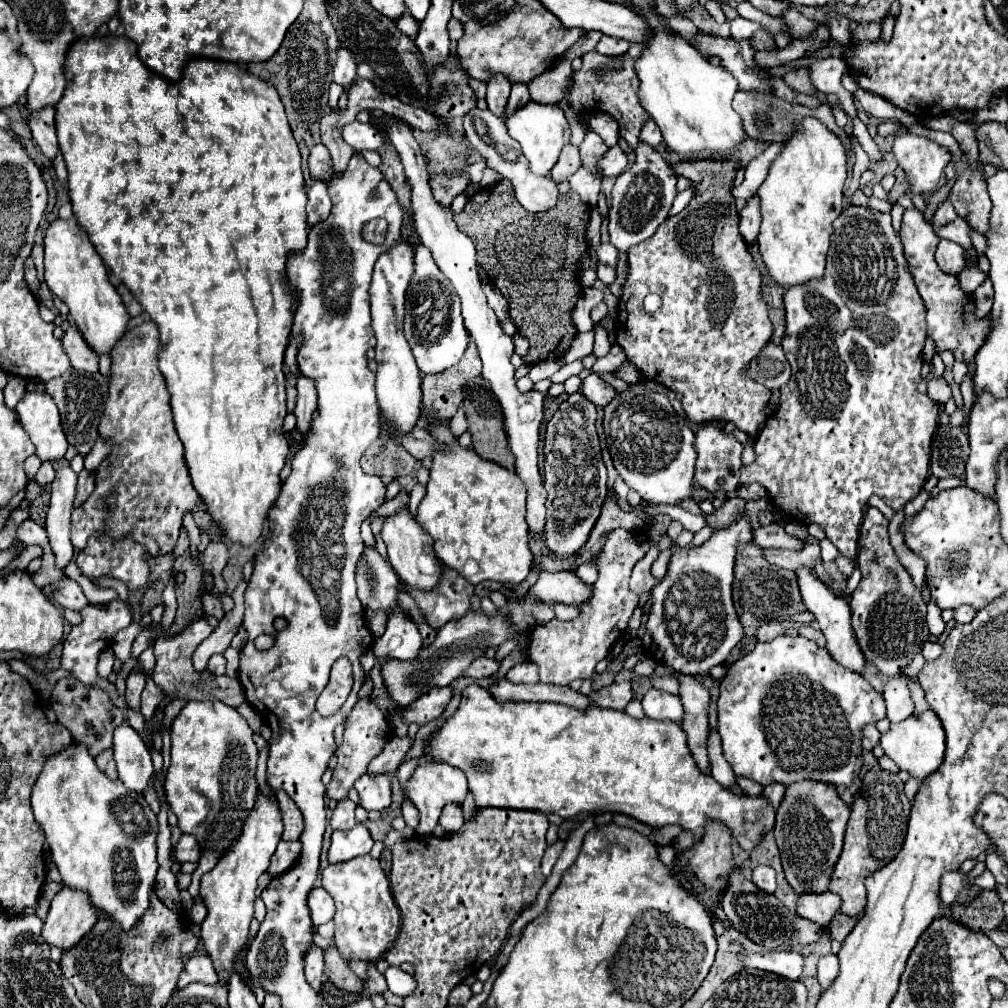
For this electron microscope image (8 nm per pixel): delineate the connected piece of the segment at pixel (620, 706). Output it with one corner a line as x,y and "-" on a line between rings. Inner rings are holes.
615,682
607,688
601,688
601,690
595,690
591,692
591,702
595,706
601,706
601,708
613,708
613,710
625,710
625,706
629,704
631,700
631,684
629,682

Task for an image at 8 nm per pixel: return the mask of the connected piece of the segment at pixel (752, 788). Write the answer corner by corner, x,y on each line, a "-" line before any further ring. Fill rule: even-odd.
737,778
737,784
741,786
741,790
747,794
747,796
761,796
763,794
763,786
761,784
755,784
747,778

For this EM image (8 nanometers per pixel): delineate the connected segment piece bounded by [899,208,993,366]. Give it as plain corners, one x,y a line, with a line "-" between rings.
913,208
903,214
903,222
899,228
899,238
905,248
905,258
909,262
909,272
915,278
917,290
925,300
927,306
927,336
935,342
937,354
943,350
953,352
957,362
973,366
977,350
985,344
989,330
993,330
991,314
977,318
975,316
975,300
971,294
961,290
959,274
947,274
939,268
935,260
935,250
939,244
937,234
933,232
931,224

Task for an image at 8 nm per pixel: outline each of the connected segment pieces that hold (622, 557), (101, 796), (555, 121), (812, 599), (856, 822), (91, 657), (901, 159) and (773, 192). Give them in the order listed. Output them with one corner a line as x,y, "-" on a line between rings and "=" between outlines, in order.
613,530
607,538
607,544
601,552
593,554
599,564
599,578
593,584
593,596
585,606
581,606
581,614
573,622
561,622
553,618
543,626
535,626
531,630
529,642
529,660
539,664
539,678
547,684
571,684
573,680
593,676
597,662
601,662
611,644
627,630
627,622
639,602
637,594
629,590
629,576
631,568
637,560
645,556
649,550
649,536
647,532
639,532
631,536
629,530
=
71,744
67,750
51,756
45,762
43,772
39,774
31,792
31,806
37,822
45,830
51,848
51,858
61,872
63,886
89,894
99,918
109,920
123,932
131,930
149,908
149,896
155,888
159,866
159,822
145,798
127,790
121,780
109,780
105,774
101,774
101,770
95,764
95,758
89,756
83,744
=
531,100
521,110
517,110
511,118
507,118
505,124
507,124
509,134
521,144
521,150
531,164
531,172
537,176
549,176
551,168
557,164
557,158
565,142
569,142
569,136
571,136
569,124
561,108
557,104
537,104
=
799,568
797,578
799,578
799,590
801,590
803,604
807,606
807,610
811,610
815,614
815,618
821,626
821,632
827,638
829,656
837,664
841,664
843,668
861,674
865,670
865,656
861,654
861,648
857,646
857,640
855,640
855,634
853,634
853,628
851,628
851,608
849,608
849,604
841,596
831,592
811,570
=
879,766
871,768
865,774
863,786
855,798
857,800
851,808
843,852
839,856
839,862
835,866
835,872
831,876
831,886
829,886
831,892
841,896
843,900
841,912
847,916
859,916
865,910
867,892
863,882
869,874
887,866
887,862
899,854
905,842
907,822
911,814
911,802
903,794
903,782
897,776
881,770
=
115,598
107,604
89,604
79,614
81,614
81,624
75,624
63,642
61,666
67,672
71,672
71,676
77,678
79,682
83,682
85,686
95,686
95,682
99,678
99,674
97,674
99,654
111,646
113,636
117,632
121,632
123,628
127,628
133,622
133,604
125,602
121,598
=
899,134
893,144
893,154
907,174
909,192
931,196
939,190
943,168
949,162
949,152
929,138
=
805,118
797,134
771,164
767,180
759,186
761,230
757,246
771,280
789,290
825,274
833,220
843,210
847,158
841,140
815,118

